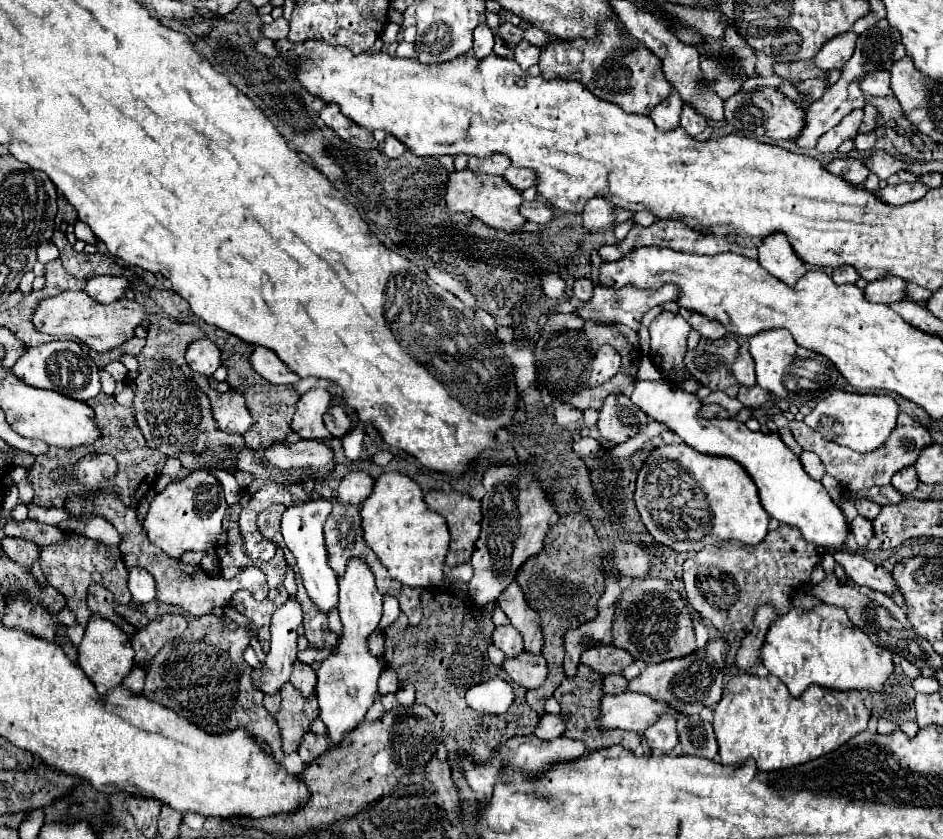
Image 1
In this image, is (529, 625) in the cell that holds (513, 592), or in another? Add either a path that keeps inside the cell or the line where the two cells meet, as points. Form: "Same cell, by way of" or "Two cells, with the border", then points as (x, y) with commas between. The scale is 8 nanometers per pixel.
Same cell, by way of (519, 611)

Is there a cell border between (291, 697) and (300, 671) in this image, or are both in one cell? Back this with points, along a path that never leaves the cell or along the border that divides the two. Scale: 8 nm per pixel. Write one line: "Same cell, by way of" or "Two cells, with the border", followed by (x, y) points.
Two cells, with the border (290, 680), (299, 690), (301, 690), (301, 692), (305, 696), (310, 696), (314, 693)

